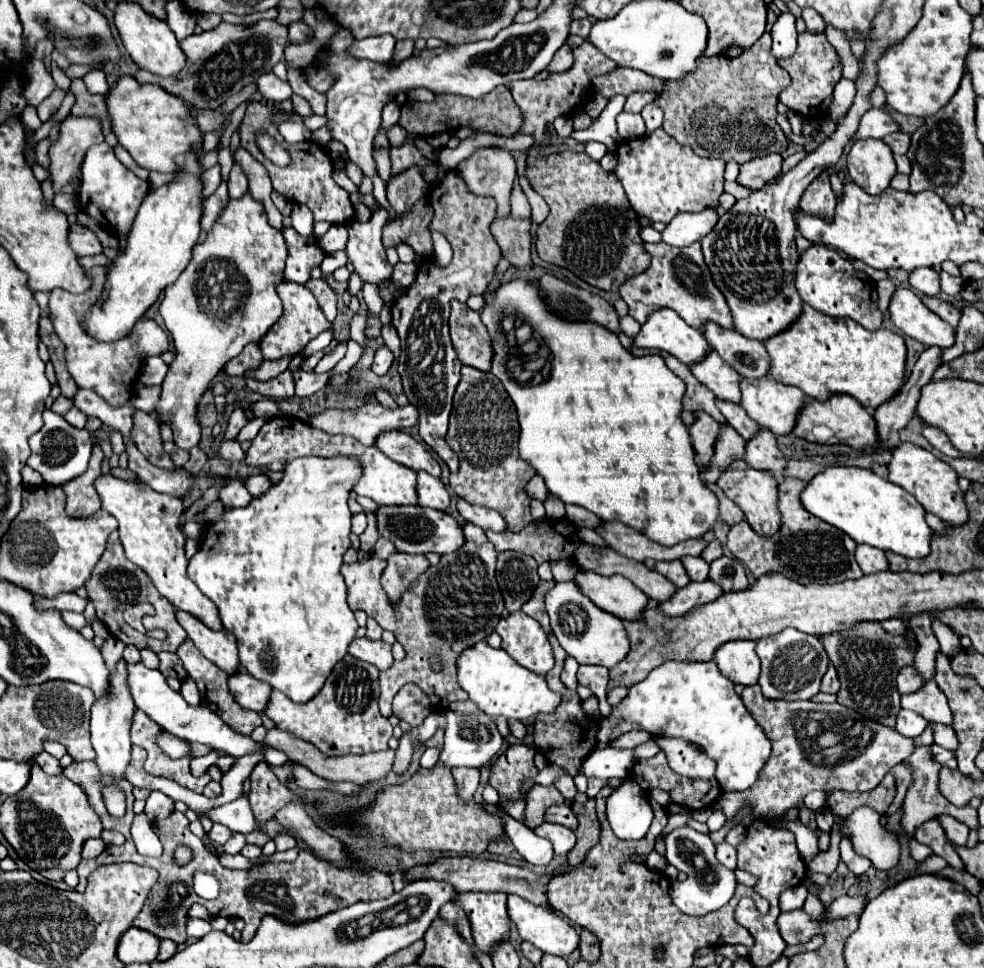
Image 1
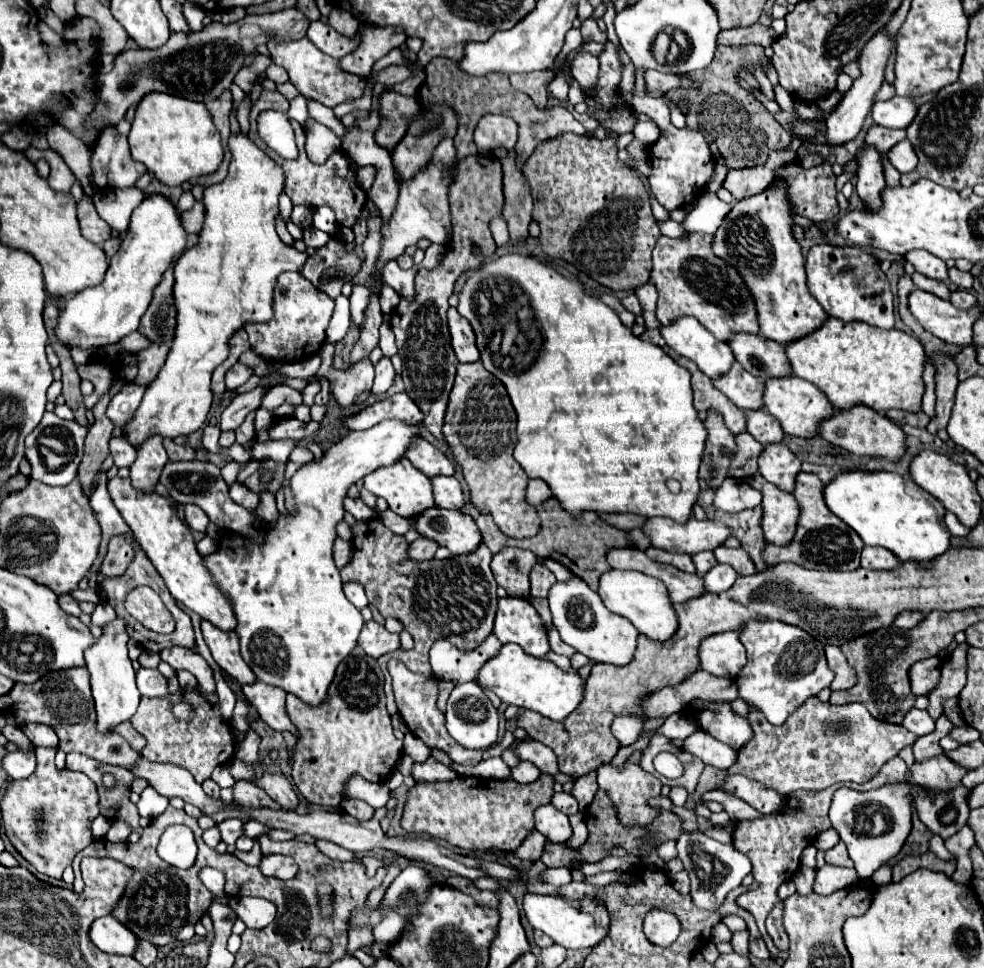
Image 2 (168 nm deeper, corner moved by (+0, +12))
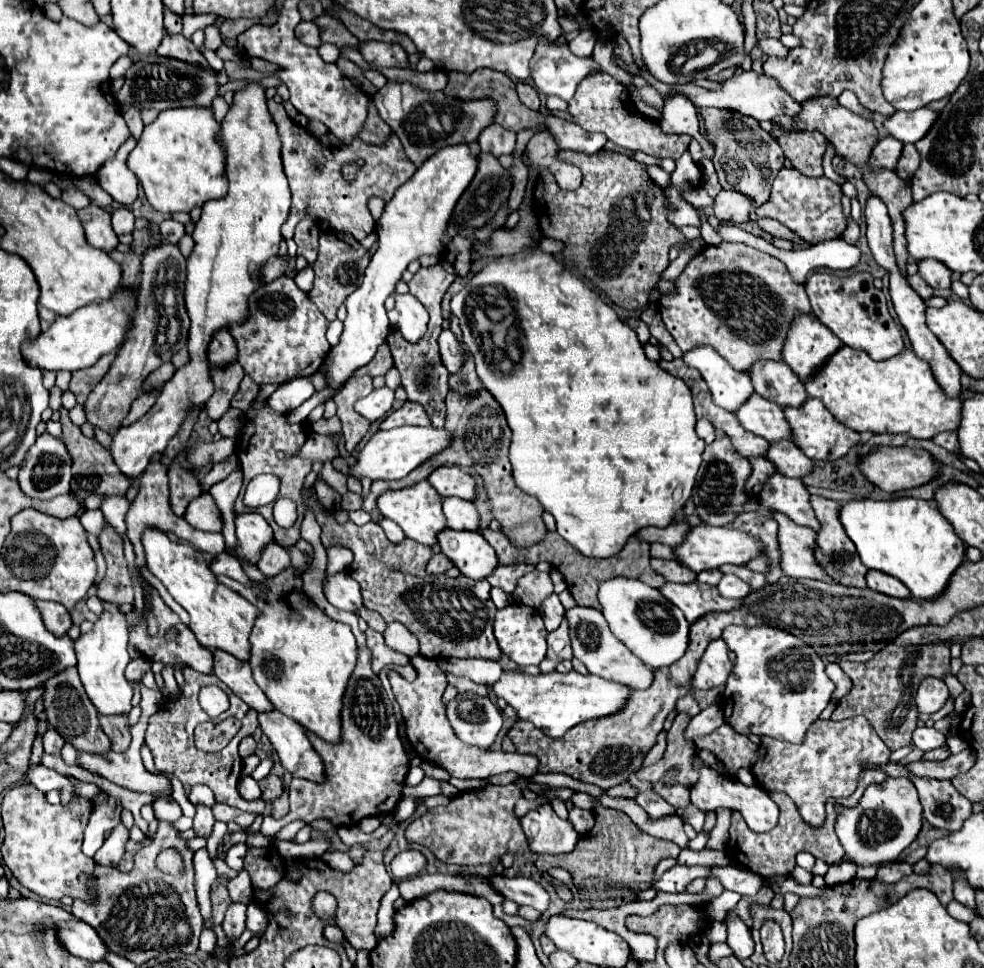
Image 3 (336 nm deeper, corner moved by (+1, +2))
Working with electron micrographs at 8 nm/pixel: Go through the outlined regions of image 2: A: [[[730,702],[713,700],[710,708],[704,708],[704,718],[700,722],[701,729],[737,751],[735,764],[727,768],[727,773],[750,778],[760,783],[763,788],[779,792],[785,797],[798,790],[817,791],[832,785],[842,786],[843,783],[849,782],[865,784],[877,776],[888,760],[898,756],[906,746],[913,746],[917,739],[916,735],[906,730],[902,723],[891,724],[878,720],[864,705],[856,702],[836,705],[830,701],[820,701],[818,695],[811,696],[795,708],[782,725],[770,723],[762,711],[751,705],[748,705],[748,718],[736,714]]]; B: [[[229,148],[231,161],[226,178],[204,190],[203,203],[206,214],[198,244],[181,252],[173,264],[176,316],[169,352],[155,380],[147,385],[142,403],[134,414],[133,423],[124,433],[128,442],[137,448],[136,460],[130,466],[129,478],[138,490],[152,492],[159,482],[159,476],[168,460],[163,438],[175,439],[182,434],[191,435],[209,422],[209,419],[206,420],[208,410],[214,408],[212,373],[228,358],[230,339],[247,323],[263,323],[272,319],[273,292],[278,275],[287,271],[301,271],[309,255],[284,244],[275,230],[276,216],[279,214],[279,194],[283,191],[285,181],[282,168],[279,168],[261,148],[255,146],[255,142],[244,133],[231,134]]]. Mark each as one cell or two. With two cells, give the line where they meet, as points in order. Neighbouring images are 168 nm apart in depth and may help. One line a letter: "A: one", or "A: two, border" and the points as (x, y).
A: two, border (748, 718), (753, 738), (737, 751)
B: two, border (163, 437), (158, 433), (153, 433), (137, 449)

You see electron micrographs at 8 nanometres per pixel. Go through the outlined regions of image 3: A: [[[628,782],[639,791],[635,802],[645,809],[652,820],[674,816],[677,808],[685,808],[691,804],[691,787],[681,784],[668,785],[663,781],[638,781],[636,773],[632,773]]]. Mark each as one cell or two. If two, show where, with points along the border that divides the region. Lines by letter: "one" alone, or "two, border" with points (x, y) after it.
A: two, border (652, 783), (651, 788), (676, 808)

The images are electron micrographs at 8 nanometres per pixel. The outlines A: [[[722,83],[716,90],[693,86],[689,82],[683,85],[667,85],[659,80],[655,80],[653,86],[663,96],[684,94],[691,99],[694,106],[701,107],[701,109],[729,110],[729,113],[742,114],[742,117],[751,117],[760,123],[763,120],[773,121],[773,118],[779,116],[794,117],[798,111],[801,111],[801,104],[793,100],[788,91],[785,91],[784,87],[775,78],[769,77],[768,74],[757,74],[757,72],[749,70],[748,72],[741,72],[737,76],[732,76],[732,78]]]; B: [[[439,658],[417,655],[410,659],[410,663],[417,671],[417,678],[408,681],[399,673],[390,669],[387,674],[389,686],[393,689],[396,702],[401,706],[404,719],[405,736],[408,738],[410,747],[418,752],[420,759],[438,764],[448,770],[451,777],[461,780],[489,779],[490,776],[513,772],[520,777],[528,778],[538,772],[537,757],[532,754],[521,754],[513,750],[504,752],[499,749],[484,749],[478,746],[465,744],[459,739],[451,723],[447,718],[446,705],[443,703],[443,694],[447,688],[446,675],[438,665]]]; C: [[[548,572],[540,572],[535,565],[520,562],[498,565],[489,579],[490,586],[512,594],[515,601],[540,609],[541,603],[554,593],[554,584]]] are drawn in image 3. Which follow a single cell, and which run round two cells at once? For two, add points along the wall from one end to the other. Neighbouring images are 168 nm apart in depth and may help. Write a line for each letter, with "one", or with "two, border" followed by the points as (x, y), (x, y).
A: one
B: one
C: two, border (535, 569), (525, 573), (517, 581), (512, 593)

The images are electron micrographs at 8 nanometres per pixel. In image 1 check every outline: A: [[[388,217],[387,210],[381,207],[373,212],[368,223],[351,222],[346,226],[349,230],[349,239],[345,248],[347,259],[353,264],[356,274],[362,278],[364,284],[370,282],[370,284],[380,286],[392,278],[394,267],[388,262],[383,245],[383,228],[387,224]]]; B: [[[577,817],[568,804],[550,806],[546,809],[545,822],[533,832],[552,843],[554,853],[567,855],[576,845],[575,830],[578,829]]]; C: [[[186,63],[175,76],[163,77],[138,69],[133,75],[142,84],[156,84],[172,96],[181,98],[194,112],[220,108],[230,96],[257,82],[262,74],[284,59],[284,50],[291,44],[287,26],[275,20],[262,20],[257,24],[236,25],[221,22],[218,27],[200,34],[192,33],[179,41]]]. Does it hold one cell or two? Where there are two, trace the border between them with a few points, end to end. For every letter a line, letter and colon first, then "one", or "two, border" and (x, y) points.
A: one
B: two, border (545, 821), (560, 823), (574, 831)
C: one

